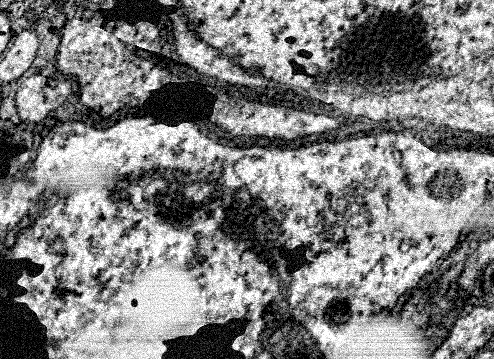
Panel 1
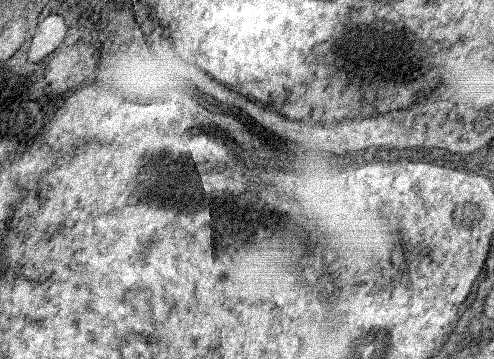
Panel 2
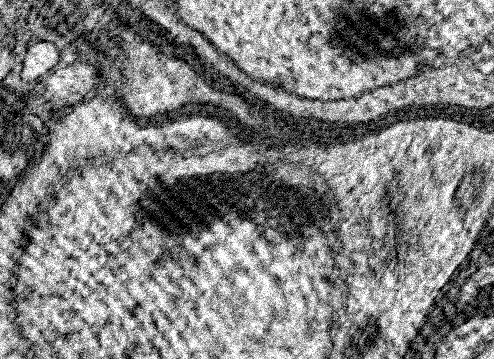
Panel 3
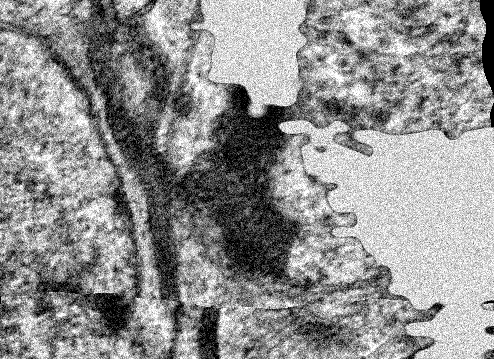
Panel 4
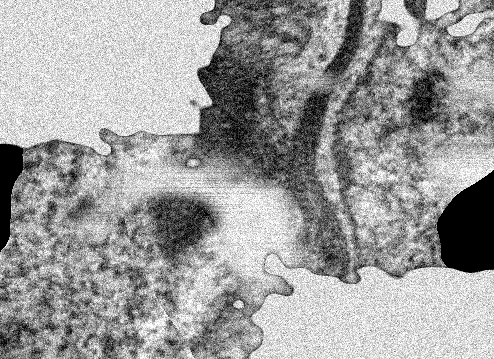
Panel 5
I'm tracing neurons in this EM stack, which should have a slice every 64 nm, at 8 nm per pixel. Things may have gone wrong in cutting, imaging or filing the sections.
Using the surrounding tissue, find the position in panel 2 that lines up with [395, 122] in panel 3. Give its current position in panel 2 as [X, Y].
[375, 160]

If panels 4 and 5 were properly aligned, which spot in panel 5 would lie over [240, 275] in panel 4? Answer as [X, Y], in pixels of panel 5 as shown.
[249, 75]

